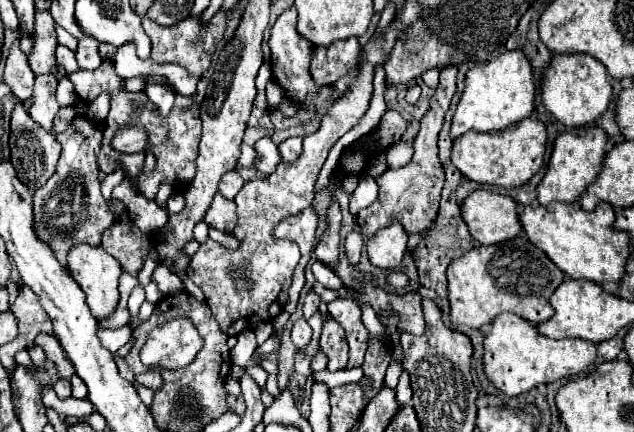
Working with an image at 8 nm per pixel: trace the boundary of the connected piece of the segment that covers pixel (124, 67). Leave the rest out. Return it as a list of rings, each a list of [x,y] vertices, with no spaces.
[[[130,44],[120,46],[113,60],[116,74],[122,78],[134,78],[134,76],[156,76],[156,62],[140,60],[136,56],[136,50]]]

